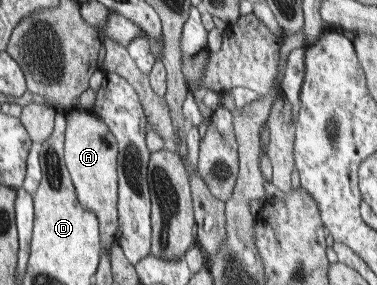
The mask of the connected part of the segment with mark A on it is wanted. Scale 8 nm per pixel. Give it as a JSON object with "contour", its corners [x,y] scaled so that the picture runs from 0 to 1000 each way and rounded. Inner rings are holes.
{"contour":[[[178,389],[170,495],[170,572],[186,607],[207,705],[228,740],[244,740],[260,768],[268,839],[268,895],[292,891],[292,860],[313,814],[313,621],[310,488],[294,453],[239,389]]]}

